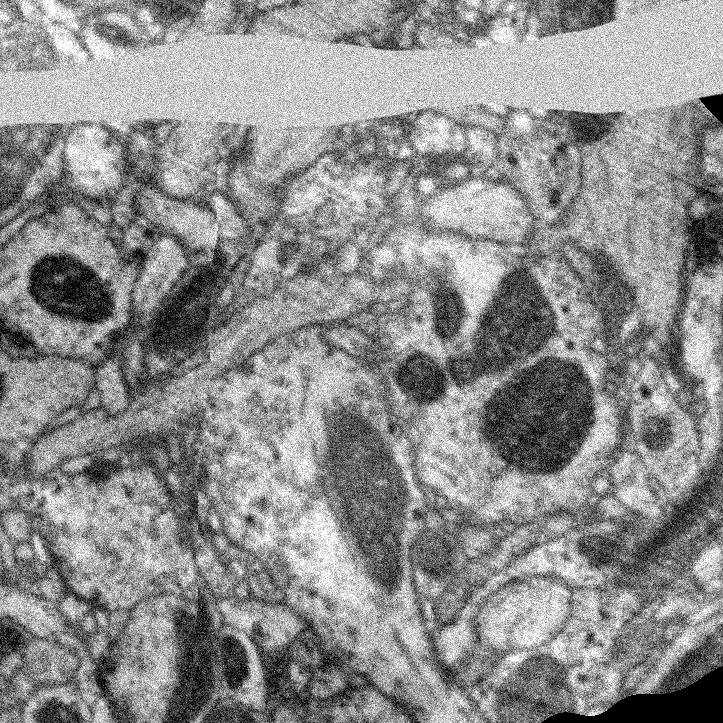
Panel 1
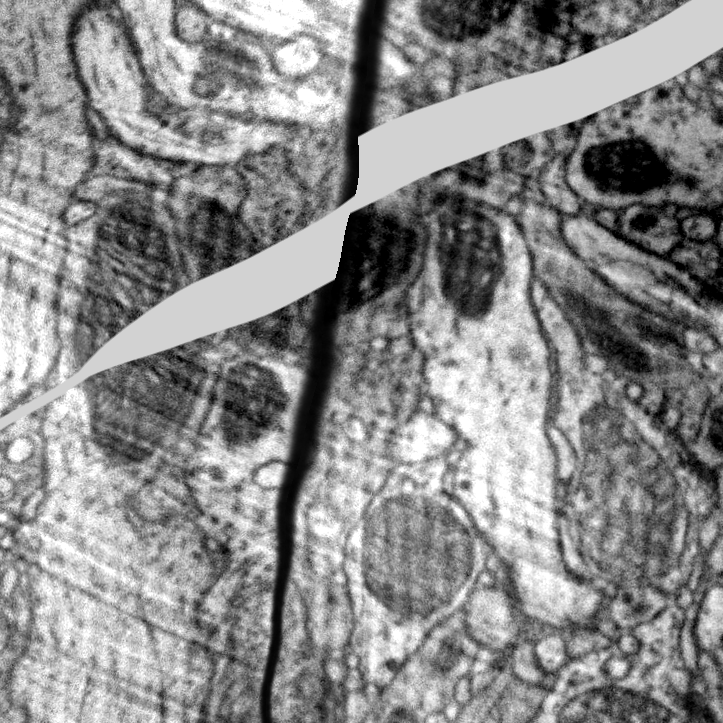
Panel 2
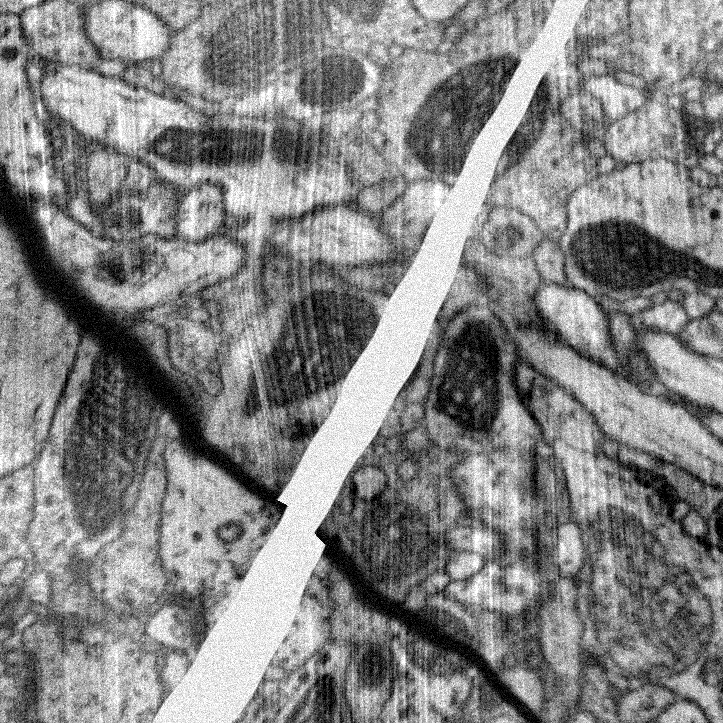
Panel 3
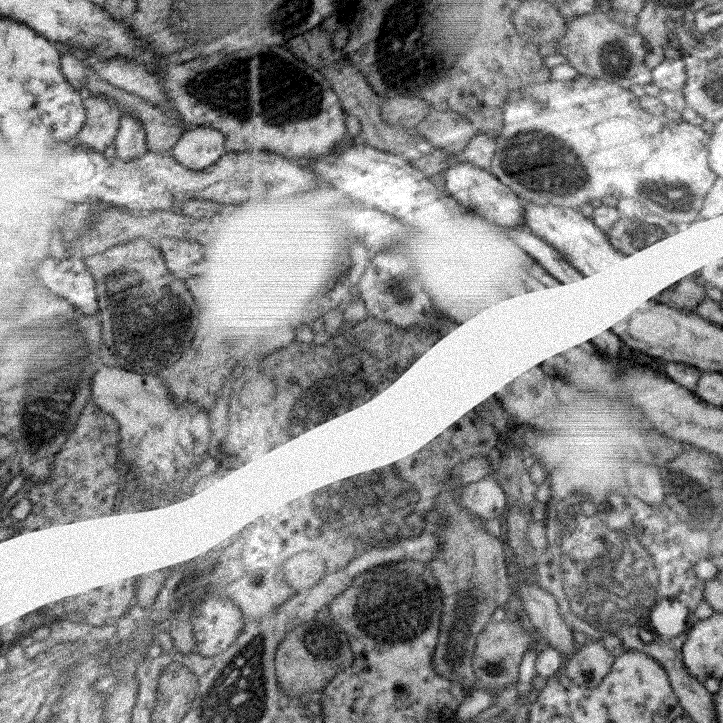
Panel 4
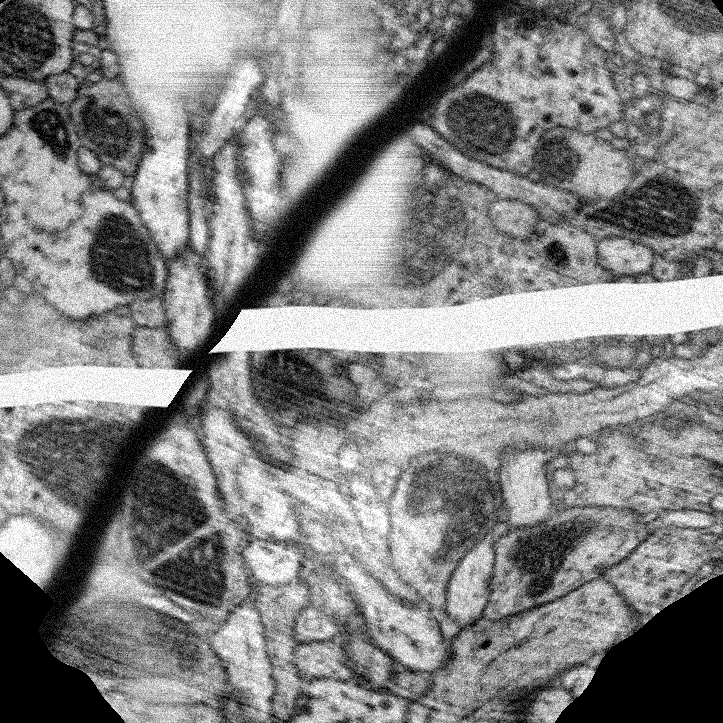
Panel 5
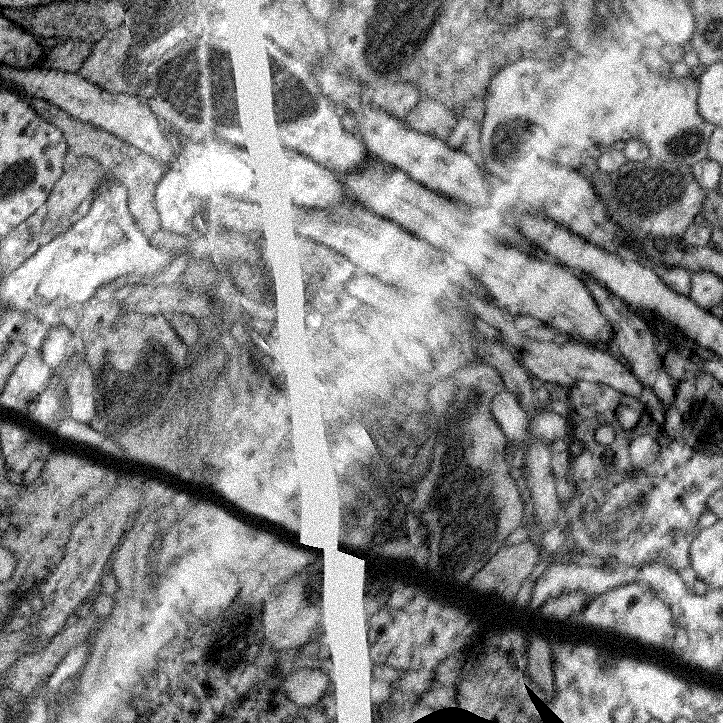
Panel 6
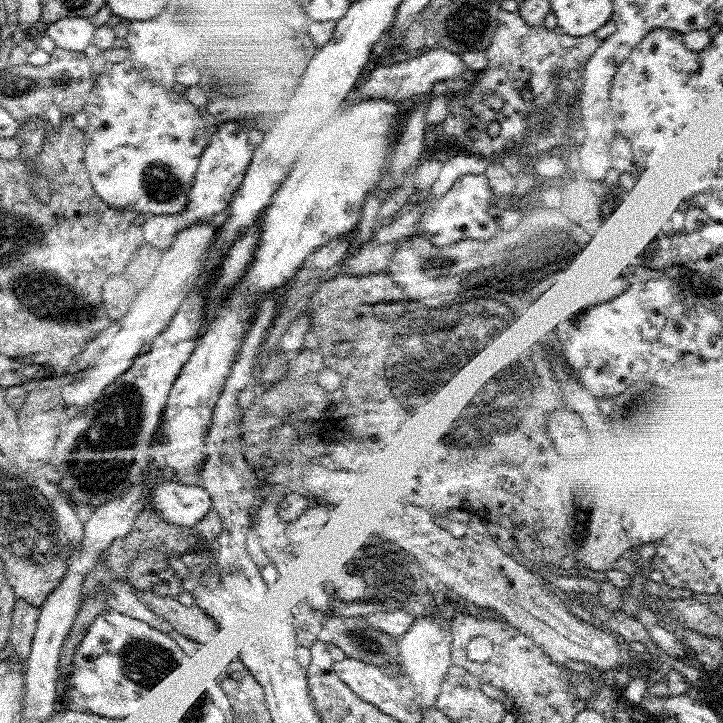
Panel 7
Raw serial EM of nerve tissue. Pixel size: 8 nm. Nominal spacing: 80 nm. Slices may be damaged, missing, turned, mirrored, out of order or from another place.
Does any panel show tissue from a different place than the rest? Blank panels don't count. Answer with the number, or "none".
1

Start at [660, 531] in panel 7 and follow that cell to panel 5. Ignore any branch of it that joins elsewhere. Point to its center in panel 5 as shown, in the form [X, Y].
[620, 256]

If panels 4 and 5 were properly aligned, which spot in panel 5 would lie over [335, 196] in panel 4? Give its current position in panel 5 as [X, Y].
[218, 404]

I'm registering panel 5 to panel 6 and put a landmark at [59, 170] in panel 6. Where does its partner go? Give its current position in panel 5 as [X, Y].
[326, 680]

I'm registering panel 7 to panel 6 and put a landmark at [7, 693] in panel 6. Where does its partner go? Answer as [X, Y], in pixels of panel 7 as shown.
[708, 715]

